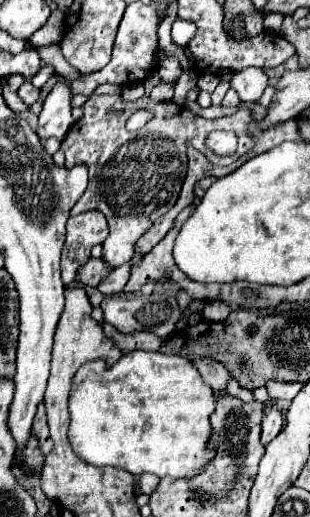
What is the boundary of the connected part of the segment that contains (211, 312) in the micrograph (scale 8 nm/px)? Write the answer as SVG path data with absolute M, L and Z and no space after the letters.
M207 302L205 308L201 310L203 318L205 320L213 320L213 322L225 320L229 316L229 312L231 312L231 308L225 302Z

